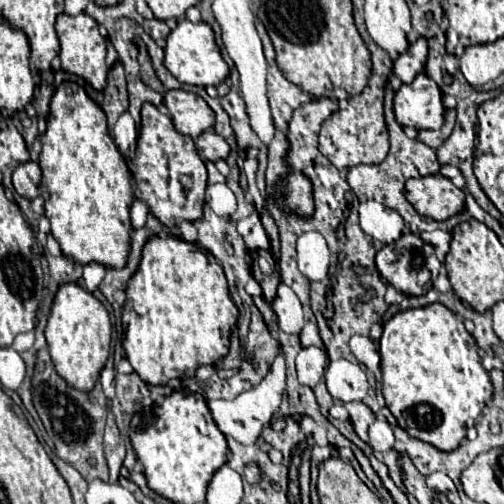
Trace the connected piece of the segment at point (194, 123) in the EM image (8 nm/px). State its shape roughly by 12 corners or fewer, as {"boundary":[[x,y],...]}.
{"boundary":[[169,90],[163,104],[175,128],[197,138],[215,122],[193,92]]}

